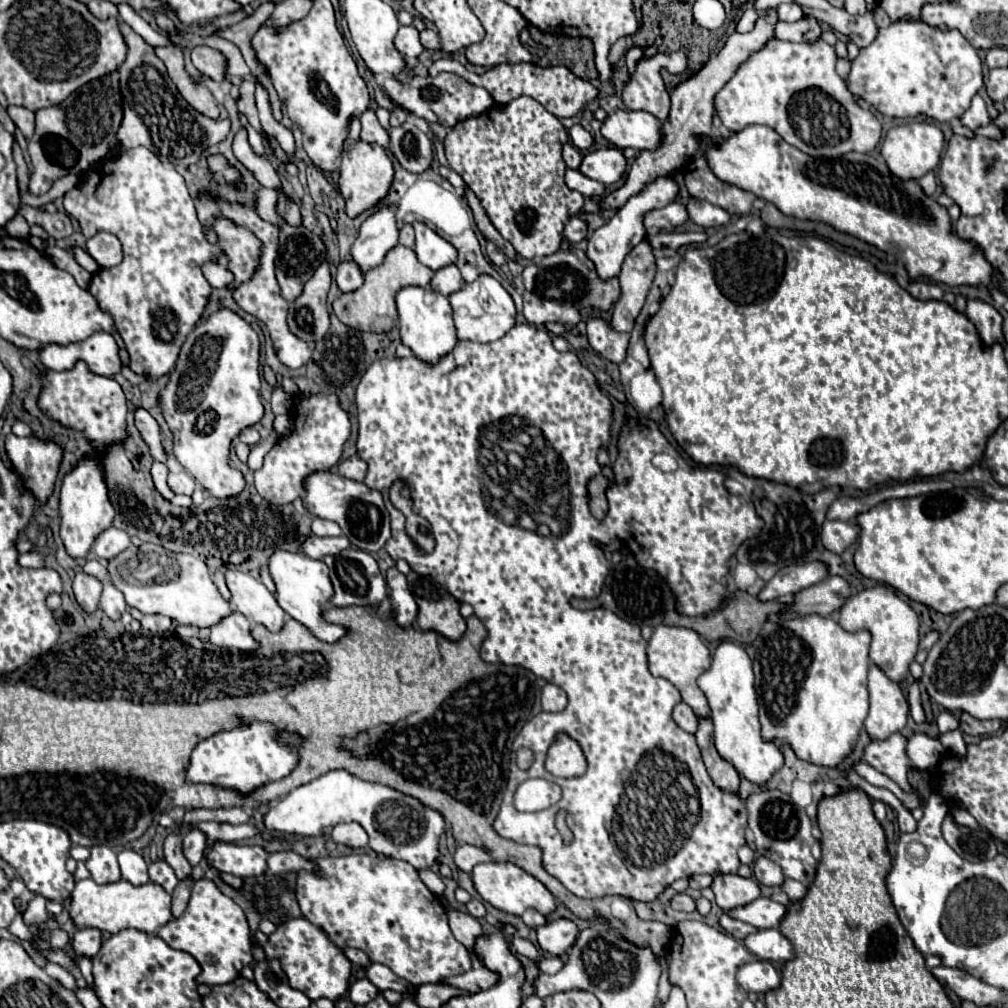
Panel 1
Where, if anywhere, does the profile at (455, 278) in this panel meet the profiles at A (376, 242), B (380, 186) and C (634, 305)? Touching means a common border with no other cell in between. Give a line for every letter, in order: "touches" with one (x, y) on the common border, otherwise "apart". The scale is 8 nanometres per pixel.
A: apart
B: apart
C: apart

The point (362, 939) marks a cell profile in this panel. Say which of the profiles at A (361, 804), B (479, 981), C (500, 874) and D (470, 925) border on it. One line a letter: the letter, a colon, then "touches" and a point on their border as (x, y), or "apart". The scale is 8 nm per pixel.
A: touches (397, 858)
B: touches (460, 973)
C: apart
D: touches (452, 931)

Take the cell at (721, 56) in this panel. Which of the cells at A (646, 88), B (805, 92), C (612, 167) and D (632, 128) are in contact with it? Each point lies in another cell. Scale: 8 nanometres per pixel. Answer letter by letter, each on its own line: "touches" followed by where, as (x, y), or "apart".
A: touches (669, 108)
B: touches (736, 72)
C: touches (626, 169)
D: touches (658, 143)

